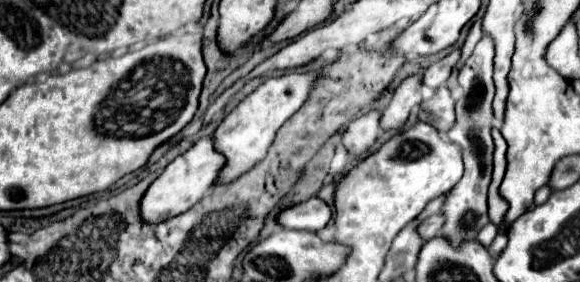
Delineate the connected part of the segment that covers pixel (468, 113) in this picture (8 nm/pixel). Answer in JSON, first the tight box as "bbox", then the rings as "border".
{"bbox":[441,35,495,241],"border":[[[483,35],[483,39],[477,43],[473,55],[459,69],[459,85],[463,87],[463,97],[455,103],[457,123],[447,135],[463,151],[465,175],[451,189],[453,193],[447,195],[447,201],[441,209],[441,213],[447,219],[443,229],[441,229],[441,235],[451,237],[453,241],[475,239],[477,231],[485,223],[489,223],[489,217],[487,217],[487,187],[491,183],[491,173],[493,173],[493,139],[491,139],[493,109],[491,109],[491,101],[493,101],[493,95],[495,95],[495,85],[493,85],[493,79],[491,79],[493,77],[493,57],[495,57],[493,39],[489,35]]]}

